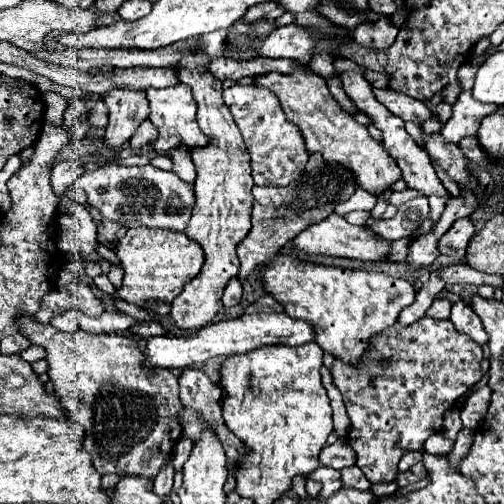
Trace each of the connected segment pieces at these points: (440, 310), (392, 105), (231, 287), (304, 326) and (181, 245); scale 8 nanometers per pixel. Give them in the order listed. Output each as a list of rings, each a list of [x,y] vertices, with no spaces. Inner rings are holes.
[[[439,297],[433,301],[431,309],[427,309],[427,317],[431,319],[449,319],[449,309],[451,309],[451,301],[447,297]]]
[[[375,89],[375,99],[403,121],[425,123],[431,117],[431,111],[425,107],[425,103],[391,89]]]
[[[233,277],[233,279],[227,283],[225,295],[223,295],[223,305],[225,305],[225,307],[233,307],[233,305],[237,305],[239,299],[241,299],[241,291],[243,291],[243,287],[241,287],[239,277]]]
[[[253,313],[253,315],[241,315],[237,319],[225,319],[225,321],[205,325],[187,337],[169,337],[169,335],[151,337],[147,341],[145,355],[147,355],[147,367],[185,369],[191,365],[201,365],[207,359],[219,357],[219,355],[223,357],[243,355],[265,345],[297,347],[309,341],[315,341],[315,329],[309,321],[293,319],[287,313]]]
[[[149,227],[127,229],[119,237],[117,257],[125,269],[123,287],[117,291],[117,295],[135,305],[147,305],[153,299],[171,303],[183,291],[185,283],[197,277],[203,265],[203,249],[197,245],[197,241],[191,241],[185,233]]]

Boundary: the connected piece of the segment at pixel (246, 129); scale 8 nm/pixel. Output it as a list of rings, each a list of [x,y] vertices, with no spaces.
[[[239,83],[225,89],[223,99],[237,127],[243,133],[247,151],[251,155],[255,185],[287,187],[291,181],[295,181],[295,177],[301,177],[309,153],[305,149],[305,141],[299,127],[285,117],[279,99],[269,89],[257,85],[239,85]]]

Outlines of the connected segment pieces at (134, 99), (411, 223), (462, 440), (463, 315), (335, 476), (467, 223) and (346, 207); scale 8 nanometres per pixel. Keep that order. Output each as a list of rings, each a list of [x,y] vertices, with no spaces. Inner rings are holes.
[[[113,89],[103,95],[109,107],[109,123],[105,129],[105,145],[111,149],[121,147],[131,139],[137,127],[149,117],[145,91]]]
[[[415,197],[407,203],[403,203],[397,209],[397,215],[391,219],[375,219],[369,217],[365,221],[365,225],[373,231],[379,233],[381,237],[389,237],[391,241],[409,237],[413,229],[419,229],[421,223],[427,219],[429,213],[429,205],[427,205],[427,197]]]
[[[463,427],[463,429],[459,431],[457,439],[455,439],[455,447],[453,447],[453,453],[447,457],[447,459],[451,461],[451,465],[459,467],[461,459],[467,455],[467,451],[469,451],[471,443],[473,443],[473,431],[471,431],[471,429],[467,429],[467,427]]]
[[[465,301],[453,303],[451,323],[455,325],[455,329],[459,329],[461,333],[467,333],[479,345],[487,343],[487,333],[485,333],[483,325],[481,325],[481,319],[479,319],[479,315],[473,313],[473,309],[471,309],[469,303],[465,303]]]
[[[319,467],[319,469],[311,475],[311,479],[323,483],[323,491],[321,491],[323,497],[329,497],[329,495],[333,495],[335,491],[339,491],[339,489],[343,487],[341,473],[335,471],[335,469],[329,469],[329,467]]]
[[[469,217],[455,221],[455,225],[439,241],[441,255],[449,255],[449,257],[465,263],[465,249],[469,245],[469,239],[473,237],[473,233],[475,233],[475,225]]]
[[[357,189],[355,195],[351,195],[345,203],[339,203],[335,207],[335,213],[345,215],[349,211],[371,211],[373,207],[375,207],[375,197],[371,197],[371,193],[367,193],[363,189]]]

